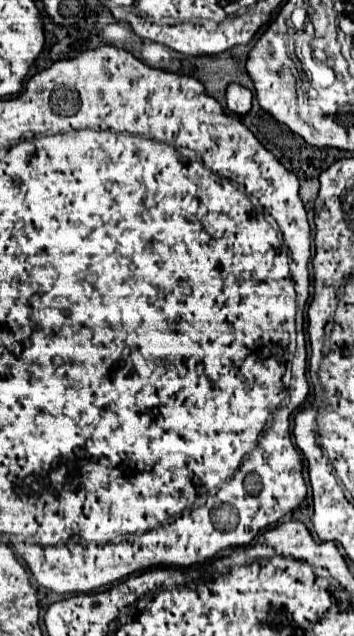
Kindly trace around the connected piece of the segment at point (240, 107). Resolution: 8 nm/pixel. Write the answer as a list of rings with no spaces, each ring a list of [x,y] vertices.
[[[231,83],[227,87],[227,107],[229,111],[233,113],[239,113],[239,115],[245,115],[249,109],[251,109],[251,91],[239,83]]]

